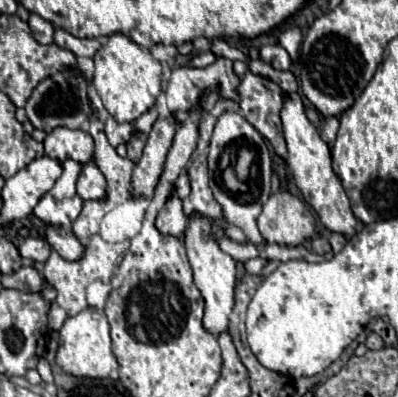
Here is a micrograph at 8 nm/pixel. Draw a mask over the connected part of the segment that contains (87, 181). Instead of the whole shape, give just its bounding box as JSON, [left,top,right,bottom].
[76,162,106,200]

